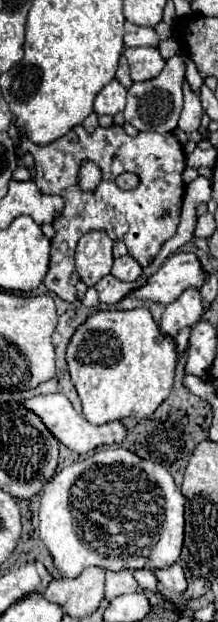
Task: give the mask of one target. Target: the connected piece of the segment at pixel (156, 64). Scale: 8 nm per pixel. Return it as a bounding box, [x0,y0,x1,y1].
[124,47,164,81]

